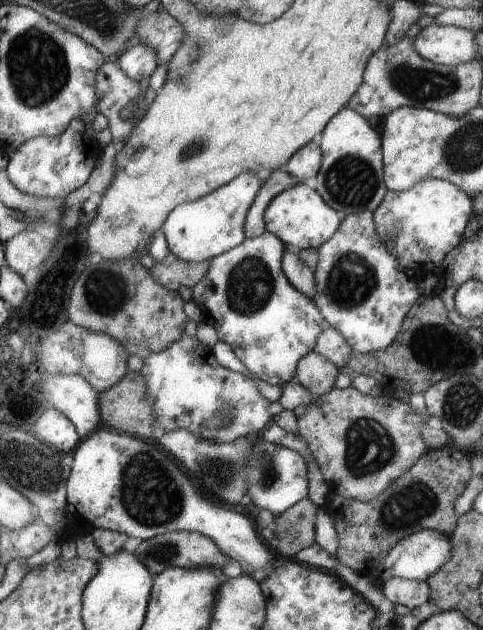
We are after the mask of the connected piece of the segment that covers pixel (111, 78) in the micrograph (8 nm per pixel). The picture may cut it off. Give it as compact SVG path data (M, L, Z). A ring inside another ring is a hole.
M107 59L99 68L98 74L95 76L95 84L98 88L99 102L97 112L100 112L108 118L108 129L110 129L111 137L117 148L120 148L126 142L128 136L131 135L132 129L135 127L134 122L138 118L142 118L149 106L146 106L146 98L144 90L140 87L140 83L130 78L122 68L119 67L116 59ZM130 108L134 110L129 118L122 116L122 110Z

